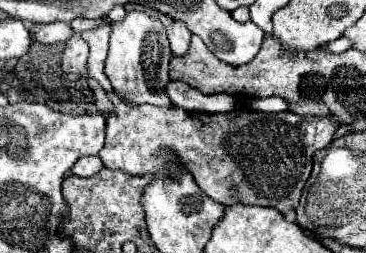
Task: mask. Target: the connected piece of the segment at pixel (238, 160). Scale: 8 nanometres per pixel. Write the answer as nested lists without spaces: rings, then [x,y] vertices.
[[[101,25],[83,31],[81,37],[89,43],[89,75],[97,79],[109,93],[115,113],[107,117],[105,147],[99,157],[105,167],[121,169],[129,175],[165,173],[171,175],[165,153],[175,153],[181,167],[193,175],[195,183],[211,199],[221,205],[243,203],[273,207],[291,213],[301,197],[303,185],[311,175],[313,155],[329,147],[339,127],[331,117],[301,117],[297,113],[261,113],[237,107],[229,113],[191,113],[181,107],[155,107],[155,105],[127,105],[113,91],[103,73],[107,59],[111,25]]]

